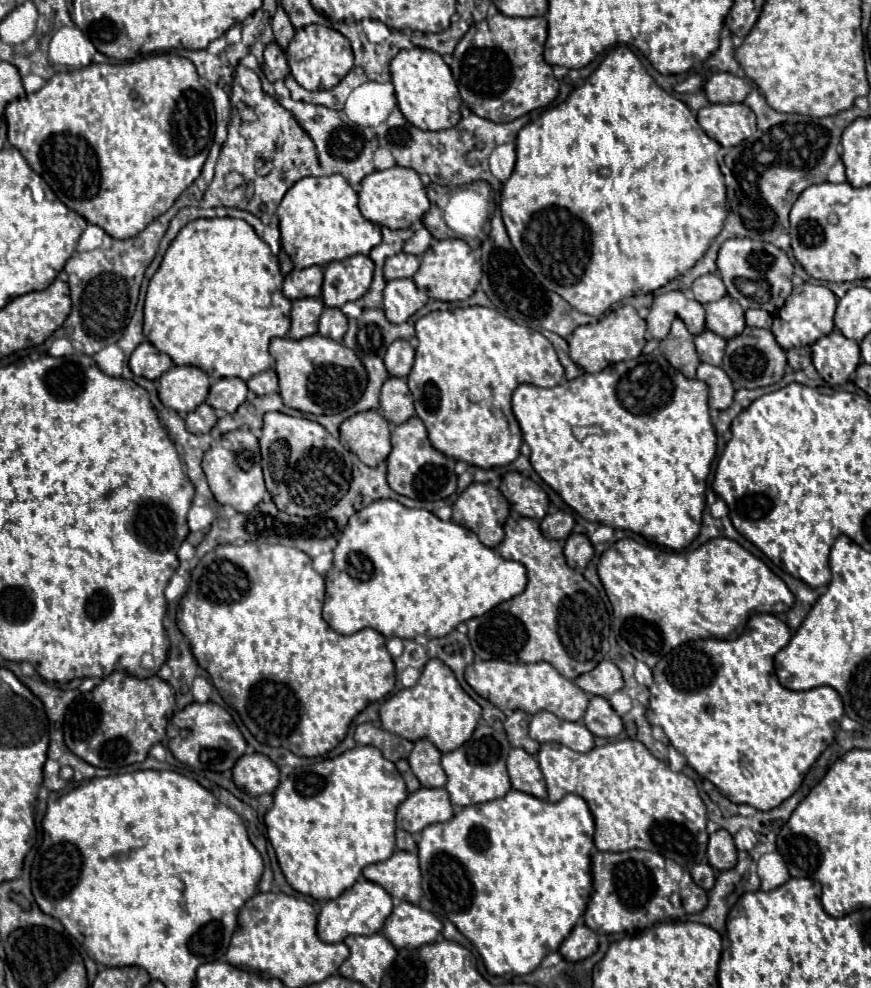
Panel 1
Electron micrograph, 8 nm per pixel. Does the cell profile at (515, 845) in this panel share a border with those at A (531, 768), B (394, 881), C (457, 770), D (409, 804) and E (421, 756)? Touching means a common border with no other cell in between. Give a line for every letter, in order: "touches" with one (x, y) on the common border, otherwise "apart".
A: touches (529, 794)
B: touches (419, 868)
C: touches (484, 802)
D: touches (437, 822)
E: apart

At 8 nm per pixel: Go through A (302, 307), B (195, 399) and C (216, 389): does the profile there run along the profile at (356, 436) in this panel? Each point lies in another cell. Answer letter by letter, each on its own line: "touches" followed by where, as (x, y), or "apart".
A: apart
B: apart
C: apart

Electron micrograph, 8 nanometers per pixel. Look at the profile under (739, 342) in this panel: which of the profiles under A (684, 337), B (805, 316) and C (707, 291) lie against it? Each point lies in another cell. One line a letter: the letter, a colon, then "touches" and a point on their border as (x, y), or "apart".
A: apart
B: touches (776, 341)
C: apart

